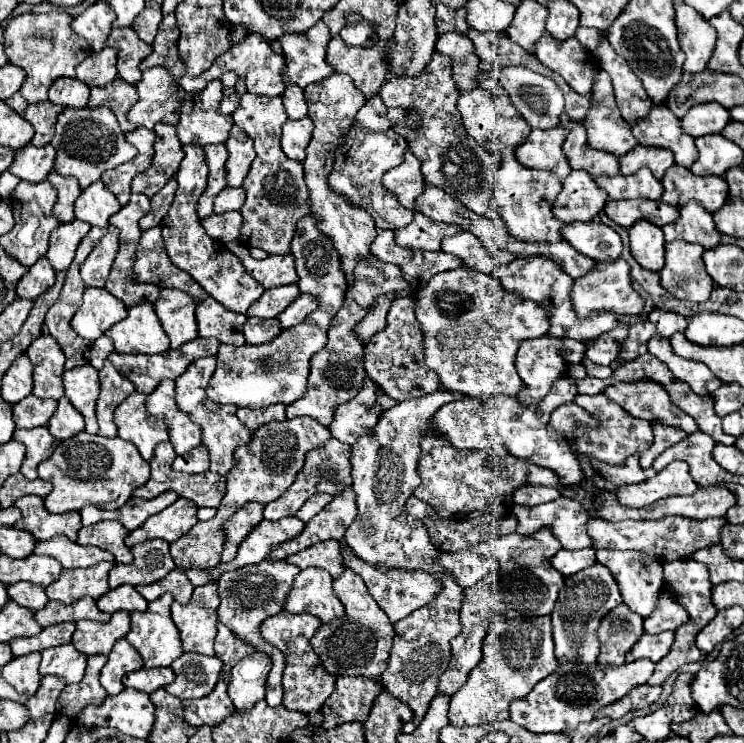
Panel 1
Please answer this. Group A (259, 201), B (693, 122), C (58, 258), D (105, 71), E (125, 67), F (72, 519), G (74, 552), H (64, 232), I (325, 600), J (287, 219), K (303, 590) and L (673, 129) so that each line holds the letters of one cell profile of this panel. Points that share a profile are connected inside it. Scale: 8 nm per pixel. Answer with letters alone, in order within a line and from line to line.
A J
B
C H
D
E
F
G
I K
L

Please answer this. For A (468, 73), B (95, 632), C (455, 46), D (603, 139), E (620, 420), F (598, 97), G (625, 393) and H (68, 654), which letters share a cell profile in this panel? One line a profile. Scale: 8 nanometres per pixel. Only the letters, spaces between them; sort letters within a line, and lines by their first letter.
A C
B
D F
E
G
H

